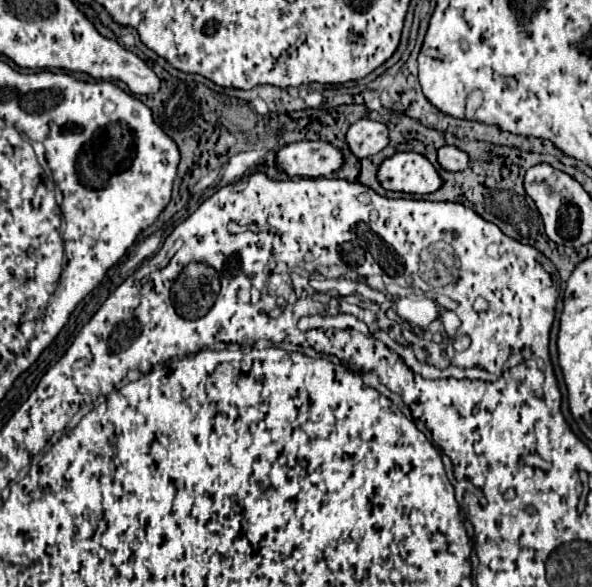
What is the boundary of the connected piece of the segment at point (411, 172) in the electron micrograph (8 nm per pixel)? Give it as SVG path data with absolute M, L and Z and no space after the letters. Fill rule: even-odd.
M395 153L385 159L377 173L381 185L389 191L405 191L413 195L435 193L443 187L443 179L427 157L421 153Z

